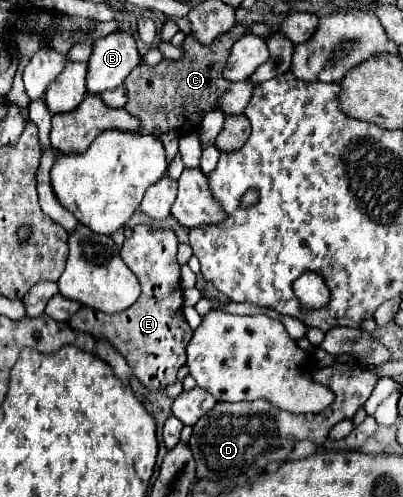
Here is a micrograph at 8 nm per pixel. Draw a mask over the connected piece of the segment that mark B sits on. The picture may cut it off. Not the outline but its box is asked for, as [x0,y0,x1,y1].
[88,31,140,95]

